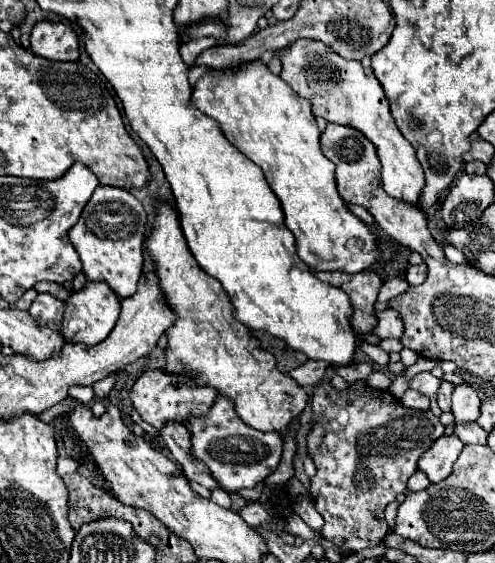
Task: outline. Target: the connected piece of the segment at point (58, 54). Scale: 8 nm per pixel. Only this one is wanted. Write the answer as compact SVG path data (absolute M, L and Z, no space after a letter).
M37 22L31 30L31 50L37 56L61 62L79 60L79 42L71 26L63 22Z

